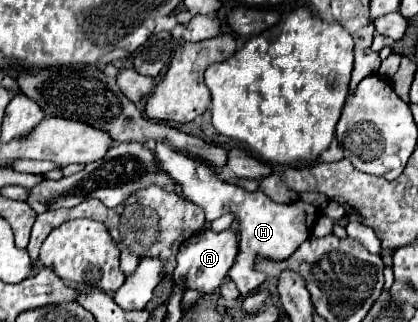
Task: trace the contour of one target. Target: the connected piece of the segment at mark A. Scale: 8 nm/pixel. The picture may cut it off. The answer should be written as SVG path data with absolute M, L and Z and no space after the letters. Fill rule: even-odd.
M206 226L198 234L192 234L192 238L182 242L180 252L176 256L178 266L174 270L174 280L180 280L182 276L186 276L184 288L194 288L194 290L200 290L202 294L210 294L222 284L224 276L228 274L228 270L236 258L236 252L238 252L236 230L228 228L222 232L214 232L210 226Z

